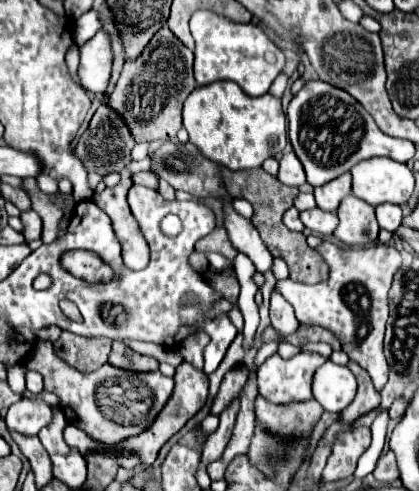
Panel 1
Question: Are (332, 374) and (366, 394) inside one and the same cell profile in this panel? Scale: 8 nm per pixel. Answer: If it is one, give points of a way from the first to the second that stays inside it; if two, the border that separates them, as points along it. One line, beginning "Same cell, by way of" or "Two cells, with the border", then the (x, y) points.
Two cells, with the border (340, 413), (353, 402), (358, 388), (357, 379), (347, 366)

